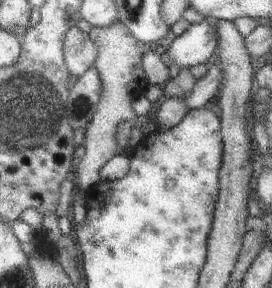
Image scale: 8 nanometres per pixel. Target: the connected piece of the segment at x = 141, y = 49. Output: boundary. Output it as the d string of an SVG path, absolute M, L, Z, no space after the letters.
M120 22L108 28L92 27L89 35L98 48L98 58L95 60L94 67L103 81L103 91L96 112L92 115L91 122L86 129L84 138L86 154L75 175L78 189L85 192L100 182L100 169L108 160L116 155L129 156L130 154L130 152L127 153L127 148L120 148L116 135L120 123L136 118L132 102L144 94L144 89L148 84L145 80L146 72L143 69L143 56L151 51L149 44L144 44L132 36L128 28Z

